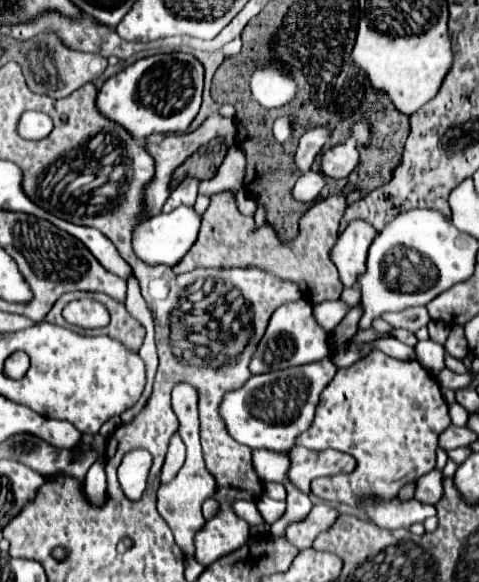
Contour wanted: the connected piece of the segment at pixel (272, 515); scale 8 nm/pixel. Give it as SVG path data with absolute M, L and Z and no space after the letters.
M260 496L258 502L256 502L262 518L268 522L268 524L274 524L286 510L286 504L284 502L276 502L276 500L270 500L268 496Z

